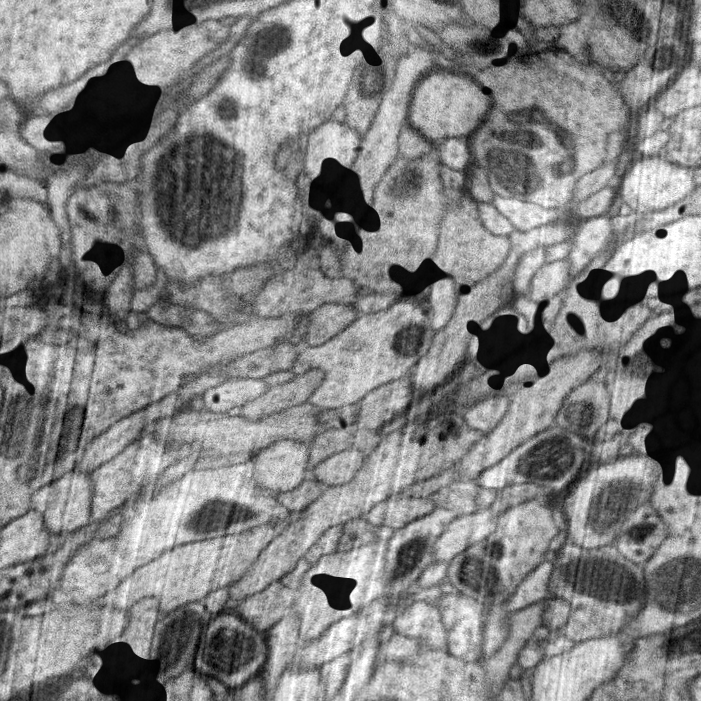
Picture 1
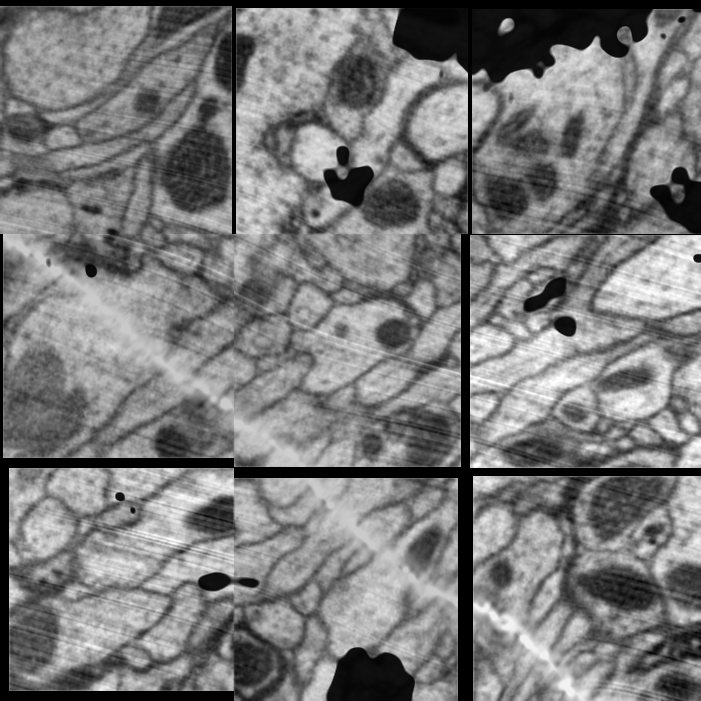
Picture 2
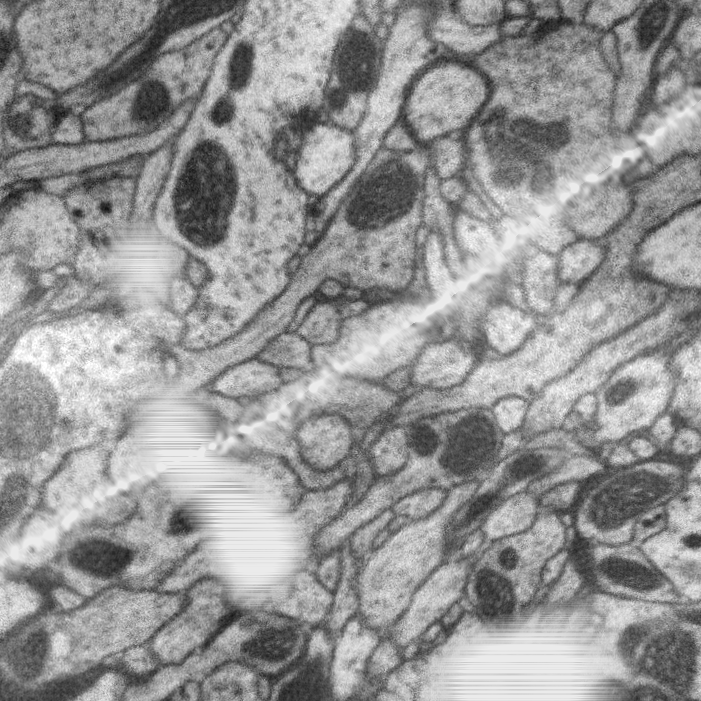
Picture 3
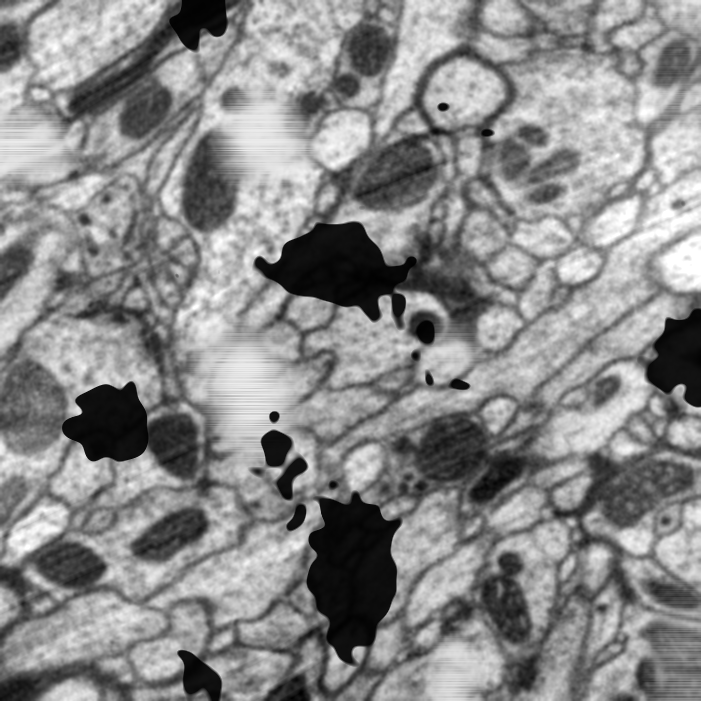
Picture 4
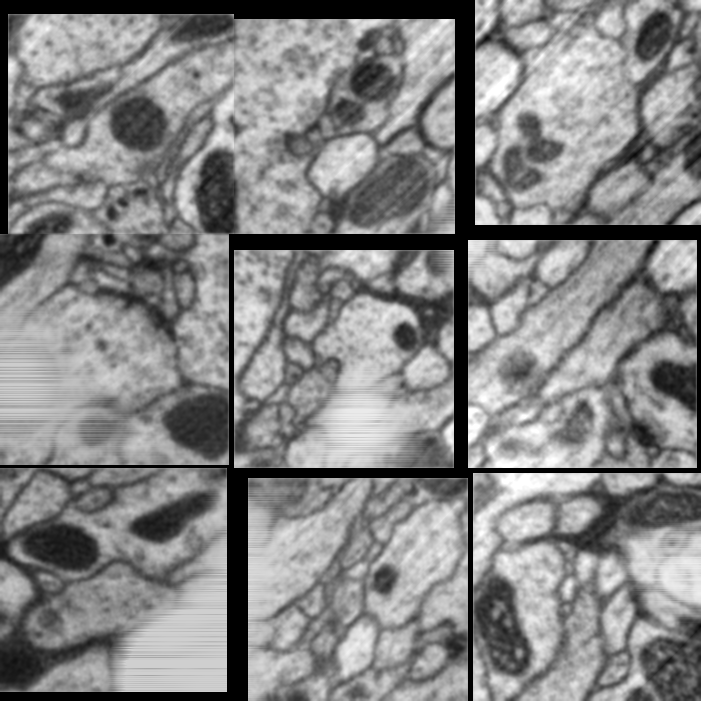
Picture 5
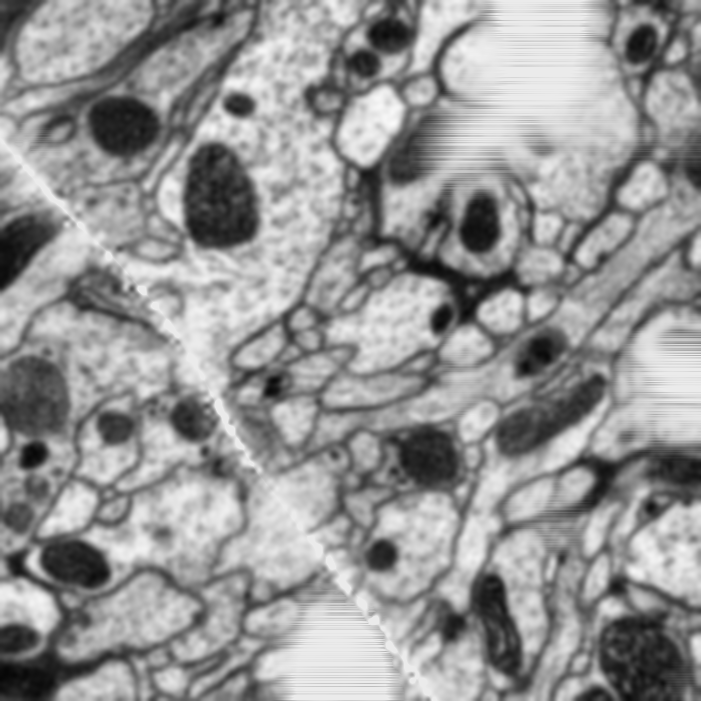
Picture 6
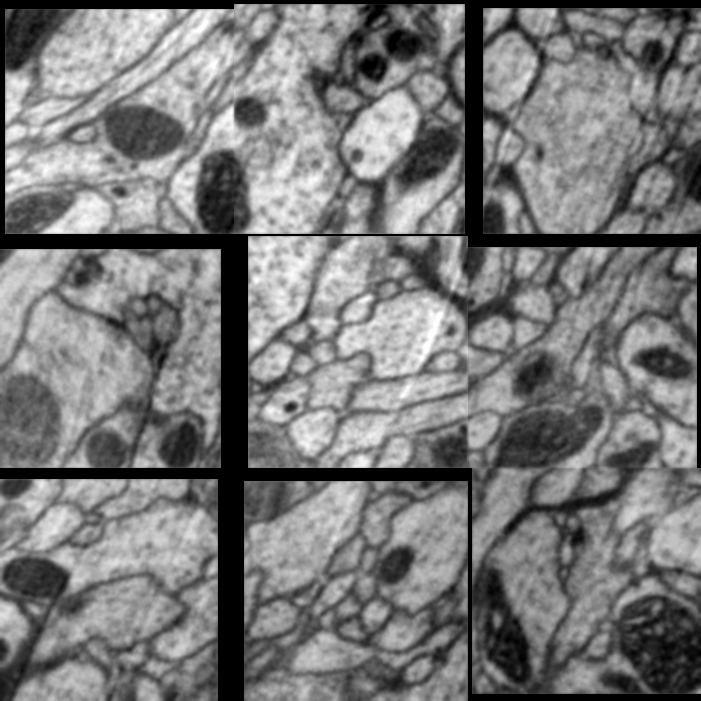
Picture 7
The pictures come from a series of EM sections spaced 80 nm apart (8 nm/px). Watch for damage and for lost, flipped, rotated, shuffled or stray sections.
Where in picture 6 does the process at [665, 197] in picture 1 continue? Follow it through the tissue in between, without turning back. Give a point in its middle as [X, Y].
[672, 105]

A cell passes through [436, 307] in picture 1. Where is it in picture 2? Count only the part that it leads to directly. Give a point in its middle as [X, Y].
[423, 300]

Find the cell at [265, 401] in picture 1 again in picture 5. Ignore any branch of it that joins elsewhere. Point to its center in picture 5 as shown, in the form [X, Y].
[310, 395]

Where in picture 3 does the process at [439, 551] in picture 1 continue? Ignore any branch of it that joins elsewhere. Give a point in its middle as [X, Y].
[517, 515]

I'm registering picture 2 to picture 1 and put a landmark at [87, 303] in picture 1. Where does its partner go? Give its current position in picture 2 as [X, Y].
[92, 249]

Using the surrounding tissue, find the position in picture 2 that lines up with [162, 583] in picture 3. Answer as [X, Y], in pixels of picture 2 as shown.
[161, 578]

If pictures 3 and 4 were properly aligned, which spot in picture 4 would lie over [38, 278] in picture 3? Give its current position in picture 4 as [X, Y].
[39, 285]

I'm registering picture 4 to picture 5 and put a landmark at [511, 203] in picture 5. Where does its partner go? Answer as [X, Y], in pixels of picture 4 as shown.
[518, 216]

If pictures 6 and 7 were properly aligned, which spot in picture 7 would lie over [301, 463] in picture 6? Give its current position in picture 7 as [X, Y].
[316, 493]

